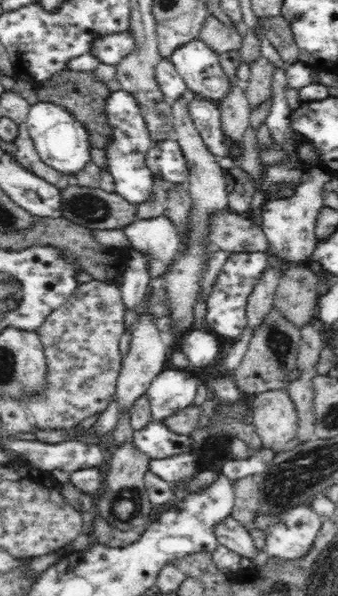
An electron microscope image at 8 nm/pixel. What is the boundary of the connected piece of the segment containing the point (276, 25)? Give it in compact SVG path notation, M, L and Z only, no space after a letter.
M283 16L271 17L271 20L262 25L262 29L269 43L278 51L284 62L291 64L301 61L291 24Z

